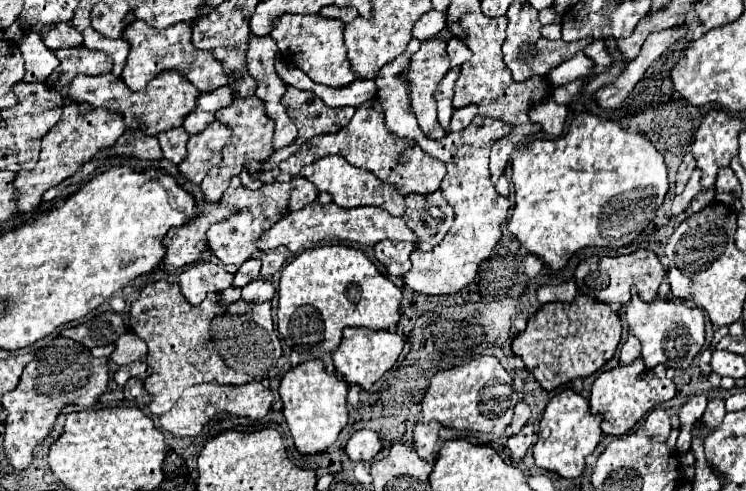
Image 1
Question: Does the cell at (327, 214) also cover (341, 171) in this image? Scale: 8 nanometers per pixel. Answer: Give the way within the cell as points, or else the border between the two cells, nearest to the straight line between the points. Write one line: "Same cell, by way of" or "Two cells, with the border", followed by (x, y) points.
Two cells, with the border (334, 202), (343, 209), (370, 206), (383, 208), (389, 215), (403, 218)

